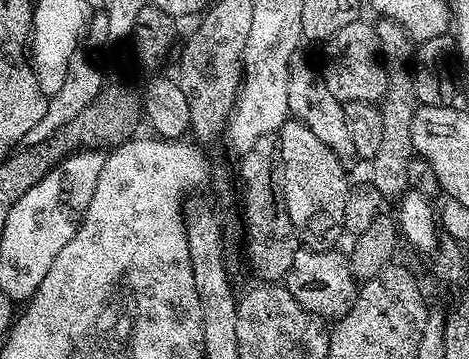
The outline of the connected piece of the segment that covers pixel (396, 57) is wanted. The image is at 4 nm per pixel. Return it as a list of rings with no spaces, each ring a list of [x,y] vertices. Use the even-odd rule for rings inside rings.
[[[378,18],[375,26],[379,51],[384,62],[389,66],[389,76],[387,77],[387,93],[379,104],[383,117],[383,134],[381,134],[379,149],[375,153],[375,157],[368,160],[369,175],[367,175],[367,179],[375,189],[379,189],[379,193],[386,200],[393,198],[396,200],[409,190],[407,165],[415,157],[413,142],[411,141],[411,121],[415,117],[419,104],[415,97],[413,72],[408,66],[405,68],[405,62],[408,59],[410,62],[411,59],[409,36],[405,34],[404,29],[398,23],[390,19]]]

